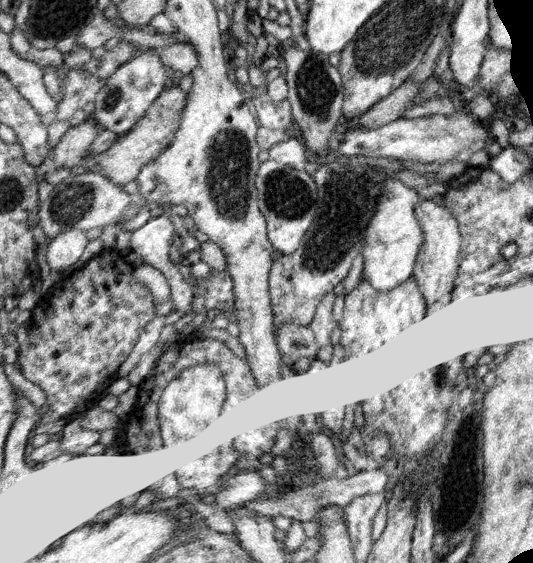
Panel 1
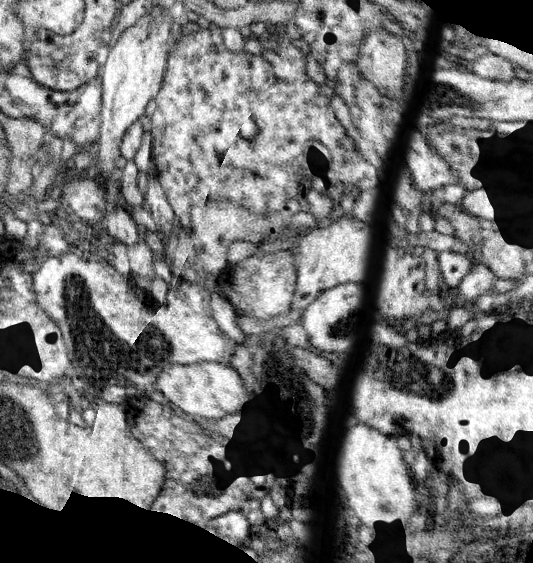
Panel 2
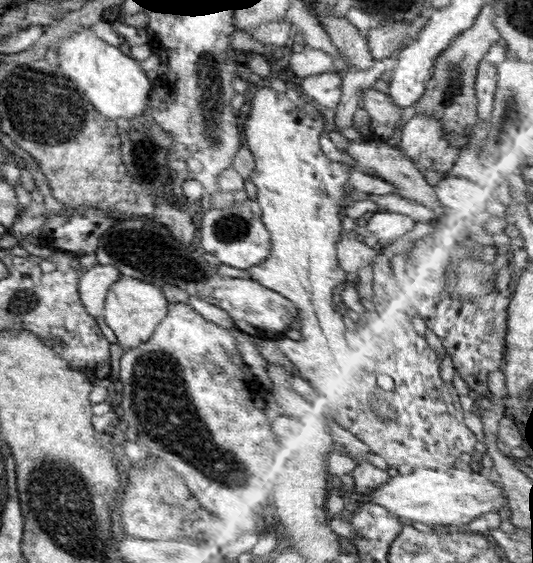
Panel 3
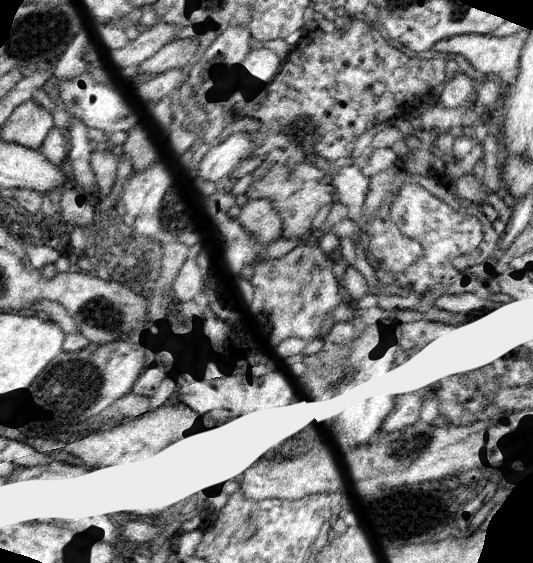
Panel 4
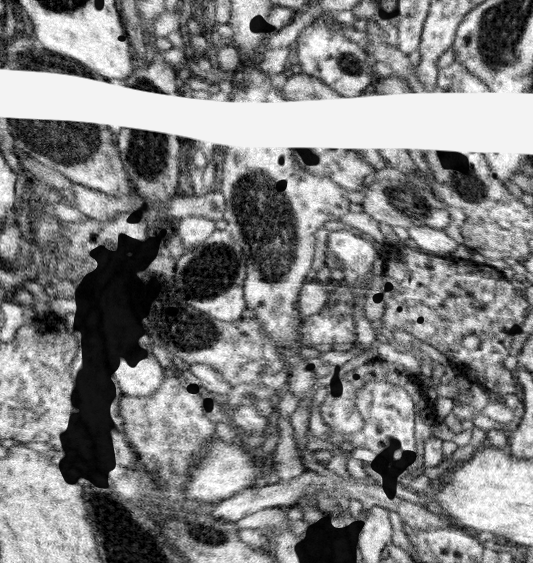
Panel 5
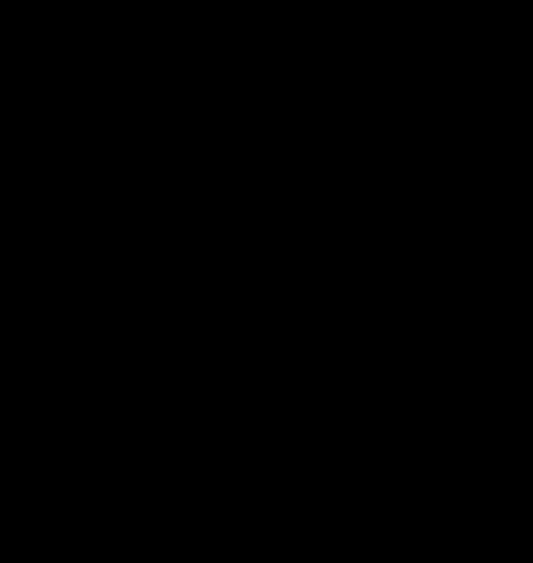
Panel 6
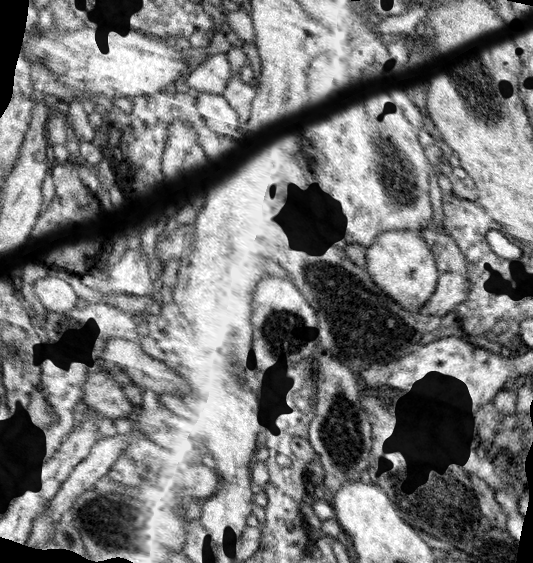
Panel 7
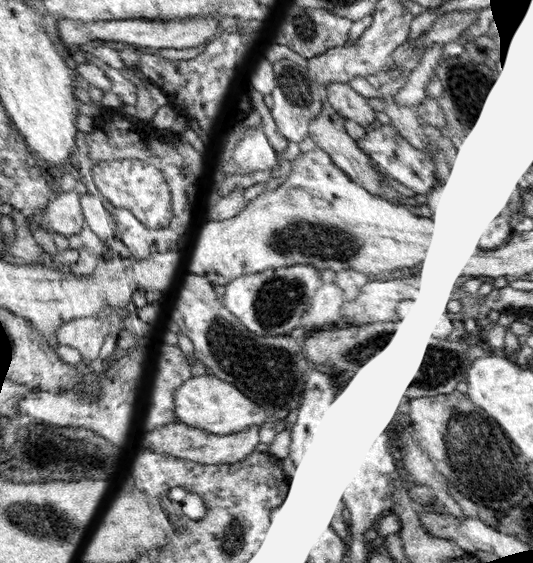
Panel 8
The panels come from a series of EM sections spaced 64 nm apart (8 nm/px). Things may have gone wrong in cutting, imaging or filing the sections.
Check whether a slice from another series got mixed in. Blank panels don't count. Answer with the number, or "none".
none

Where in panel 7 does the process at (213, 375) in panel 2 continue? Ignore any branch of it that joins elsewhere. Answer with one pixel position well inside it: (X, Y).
(402, 262)

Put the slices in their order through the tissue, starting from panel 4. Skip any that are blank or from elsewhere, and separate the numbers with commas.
4, 5, 1, 8, 7, 3, 2

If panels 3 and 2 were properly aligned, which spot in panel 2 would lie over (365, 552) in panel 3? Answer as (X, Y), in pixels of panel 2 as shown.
(52, 110)

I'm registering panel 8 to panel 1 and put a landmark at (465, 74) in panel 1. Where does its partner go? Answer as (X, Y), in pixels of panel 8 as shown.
(421, 519)

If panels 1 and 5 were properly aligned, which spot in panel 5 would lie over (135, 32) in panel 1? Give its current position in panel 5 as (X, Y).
(312, 13)

